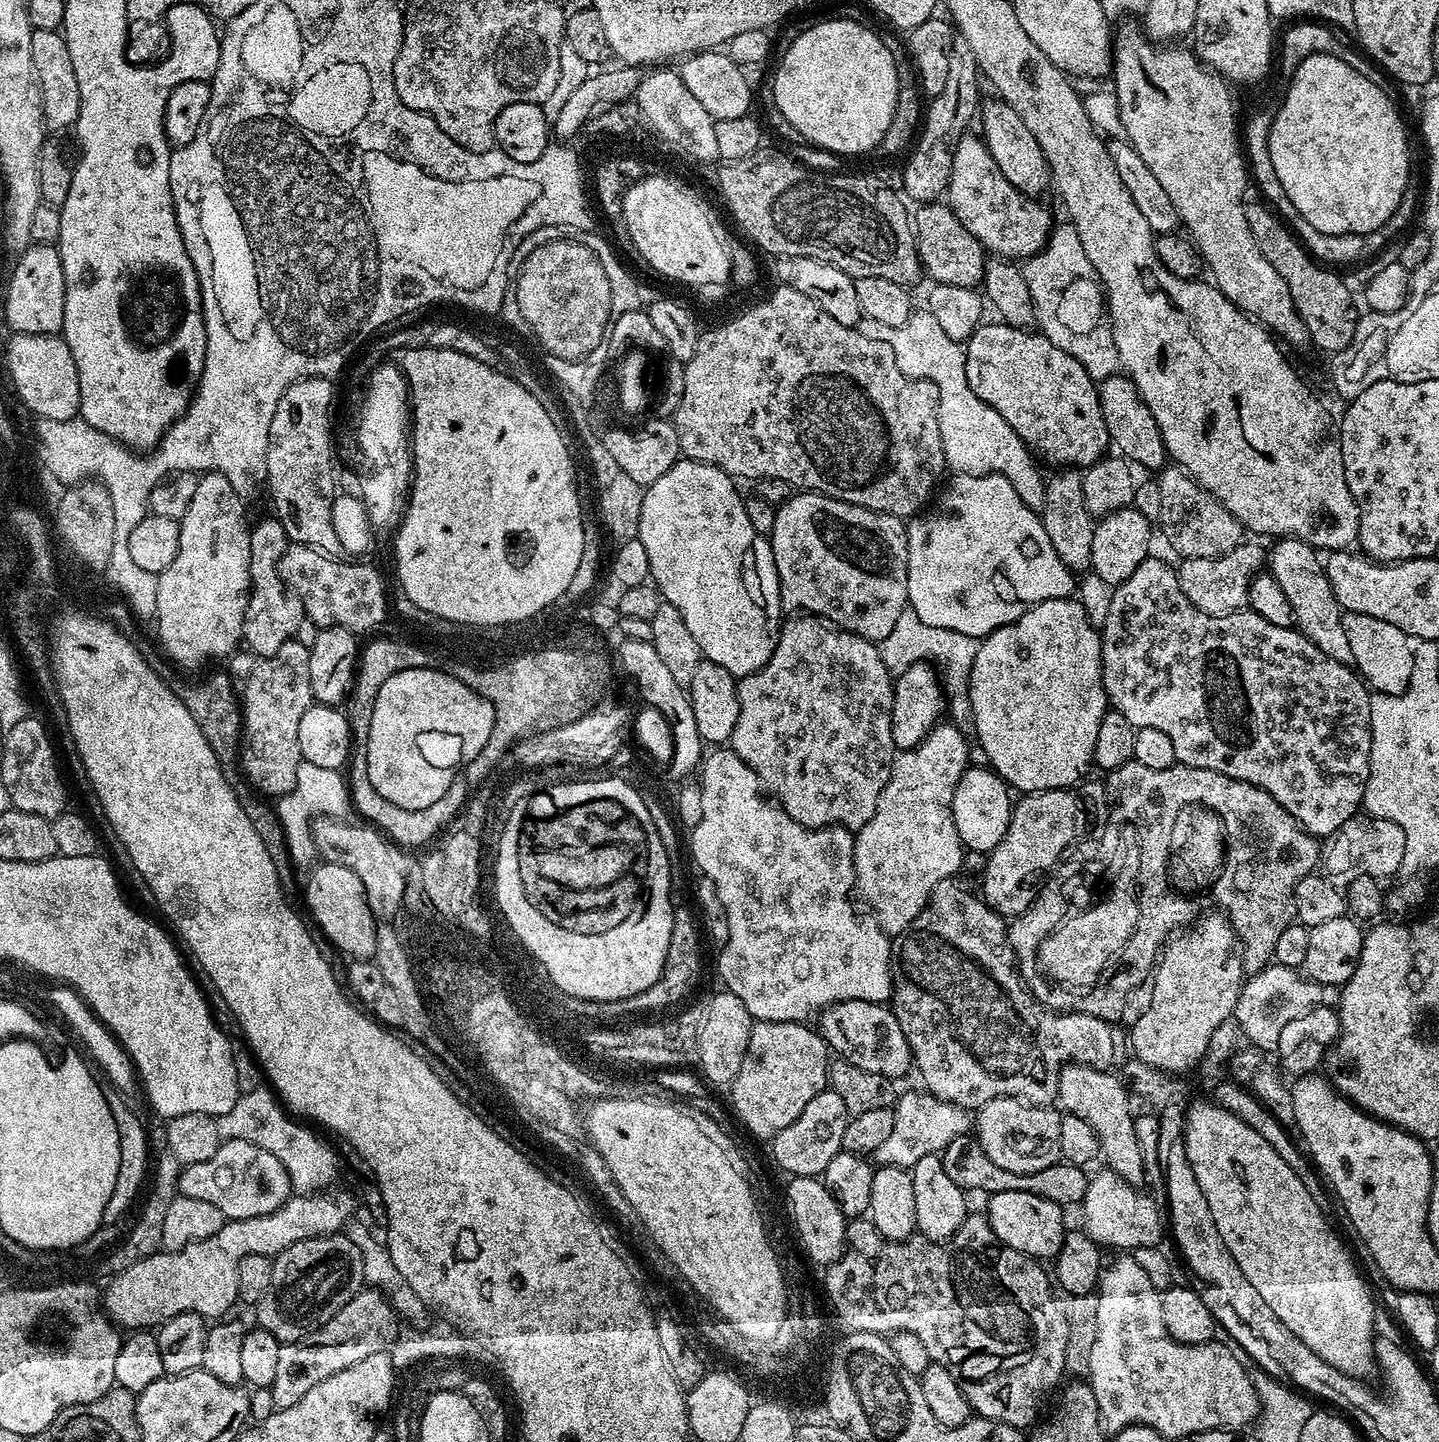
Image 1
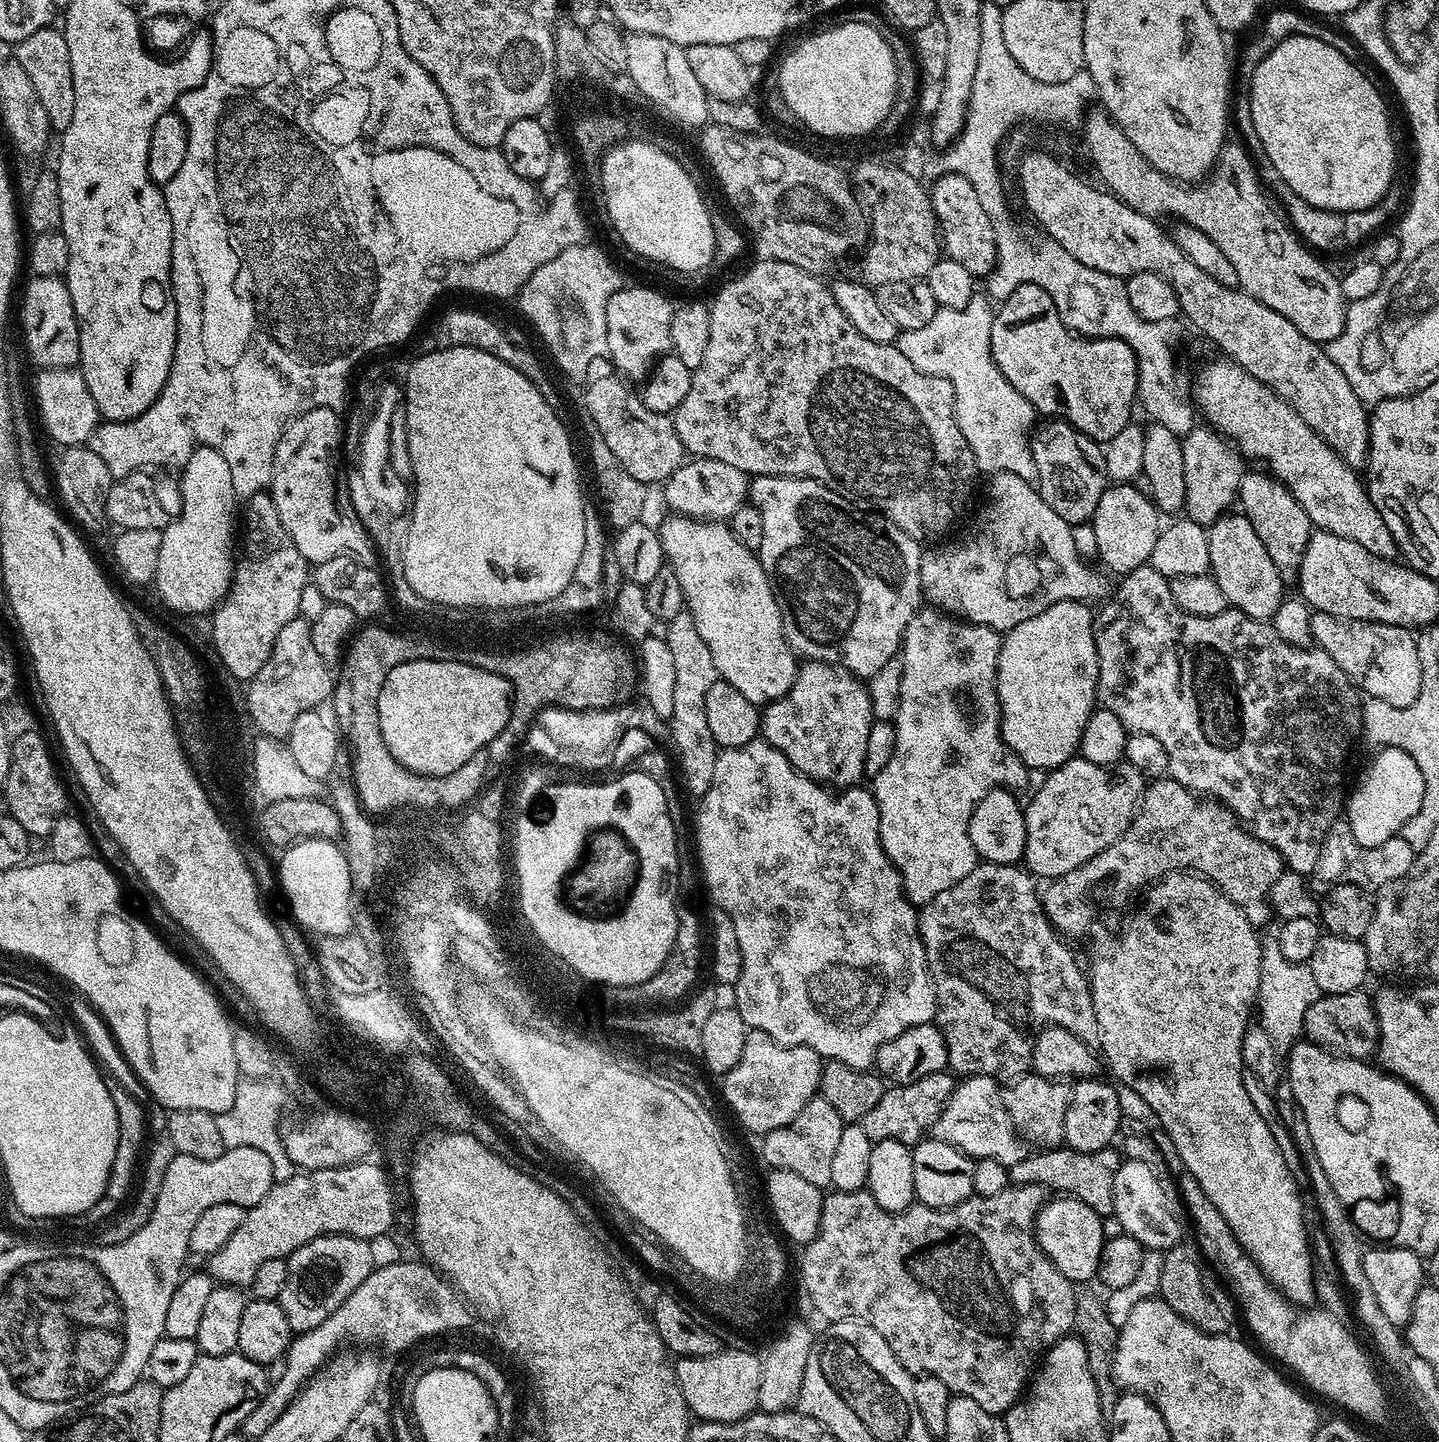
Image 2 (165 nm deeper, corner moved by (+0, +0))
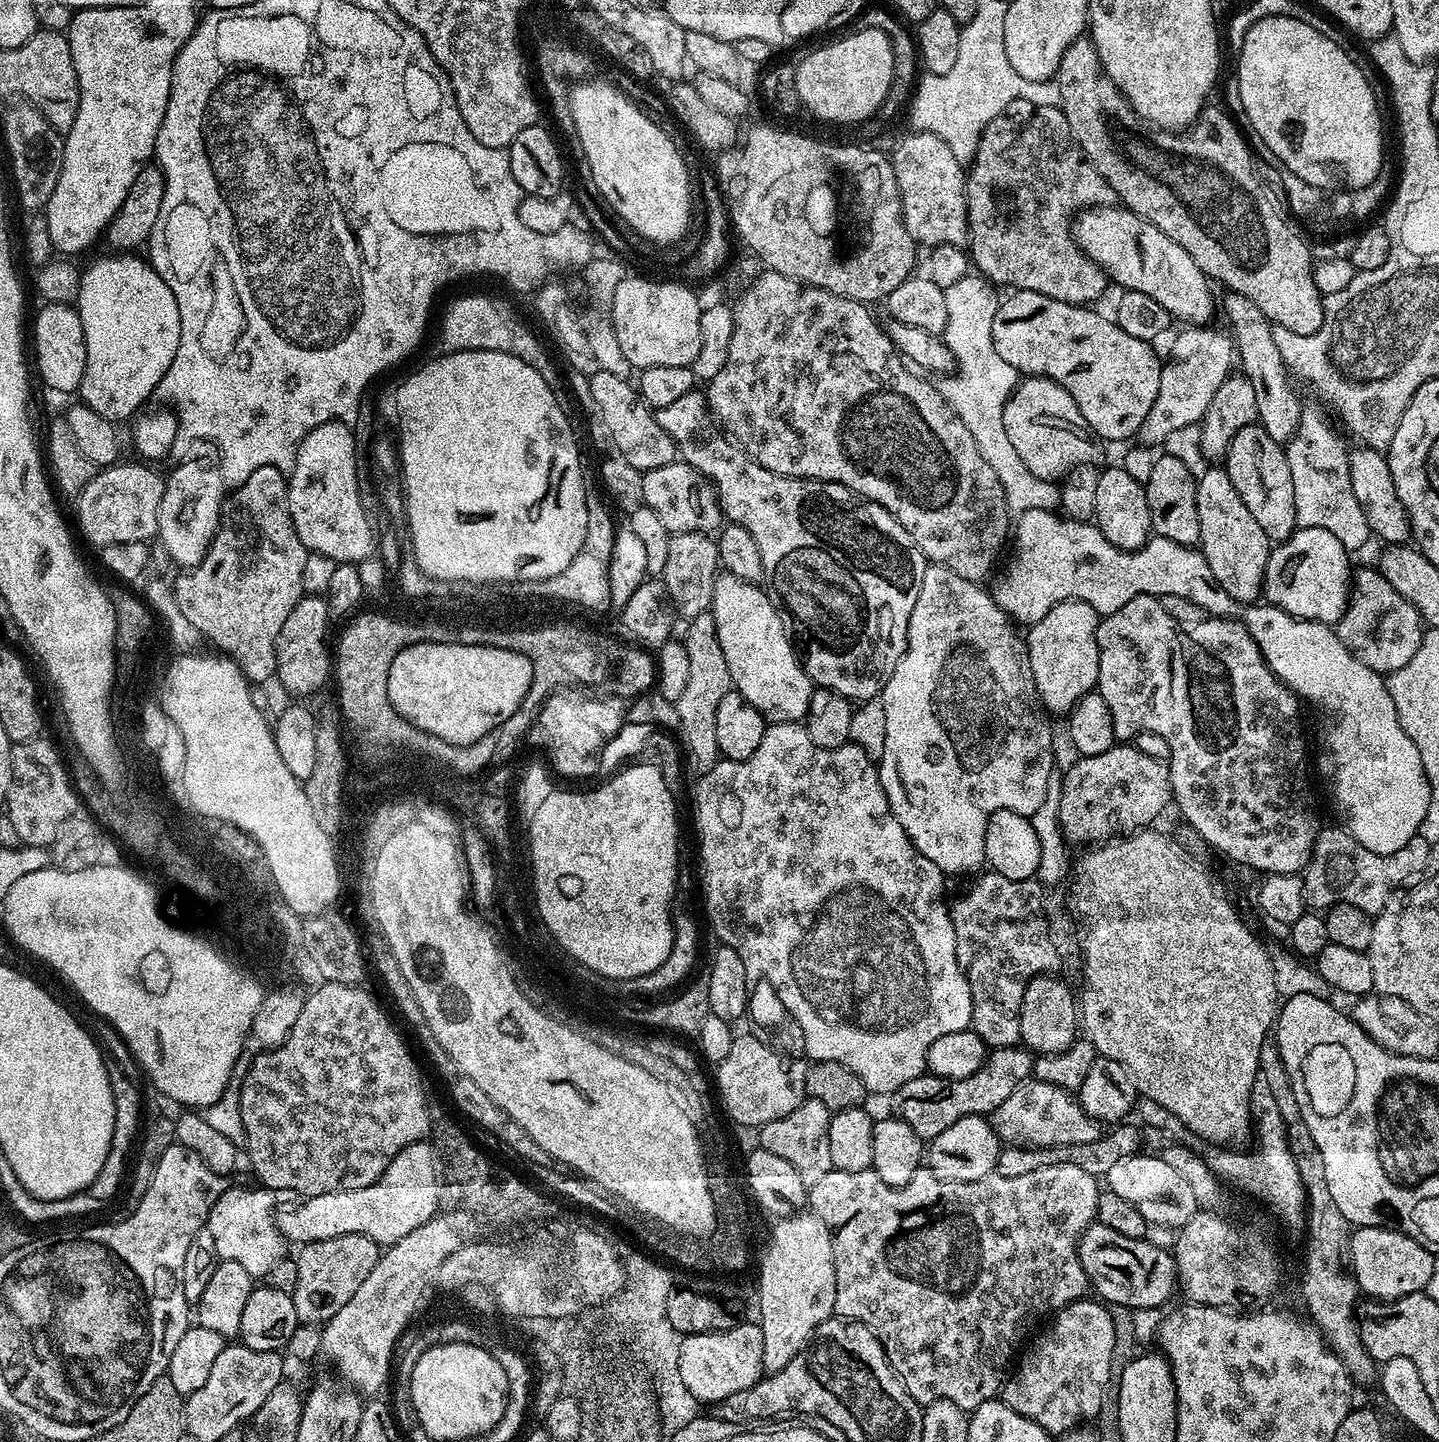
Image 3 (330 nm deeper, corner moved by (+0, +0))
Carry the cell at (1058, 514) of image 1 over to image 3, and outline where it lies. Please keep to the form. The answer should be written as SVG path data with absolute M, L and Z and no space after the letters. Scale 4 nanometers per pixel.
M1024 376L1017 383L1015 390L1008 395L1006 406L1002 410L1002 426L1006 426L1006 438L1010 438L1014 450L1018 450L1018 458L1026 462L1030 474L1049 482L1063 481L1065 476L1069 476L1075 468L1086 468L1099 465L1104 452L1101 441L1096 432L1082 418L1078 410L1078 402L1070 398L1070 394L1058 382L1054 382L1045 376Z

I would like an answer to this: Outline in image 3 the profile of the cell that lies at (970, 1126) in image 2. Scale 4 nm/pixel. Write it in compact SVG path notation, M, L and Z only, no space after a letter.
M1035 1078L1023 1080L1018 1090L1014 1090L1014 1094L1010 1094L1010 1098L1006 1098L1006 1102L1002 1102L1002 1106L998 1106L998 1110L991 1113L990 1123L996 1132L996 1137L1005 1145L1017 1144L1020 1148L1036 1148L1036 1150L1094 1142L1102 1134L1101 1121L1090 1115L1069 1089L1059 1088L1050 1082L1042 1082Z

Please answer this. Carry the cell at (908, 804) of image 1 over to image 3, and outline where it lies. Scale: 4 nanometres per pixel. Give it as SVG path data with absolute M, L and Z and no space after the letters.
M929 563L922 574L922 590L918 590L918 602L914 602L914 610L910 610L908 648L902 654L898 666L894 666L890 682L886 682L884 691L878 697L886 710L886 746L878 756L882 790L890 802L894 818L902 822L902 830L906 830L910 842L945 874L972 871L975 873L985 863L986 826L997 810L1009 806L1022 806L1024 815L1031 817L1046 798L1050 770L1054 767L1052 728L1048 725L1049 717L1034 686L1034 674L1030 670L1030 658L1025 641L1021 633L1019 636L1015 630L1017 631L1013 621L996 605L996 600L987 587L984 588L975 580L967 580L954 574L954 570L945 568L943 564Z

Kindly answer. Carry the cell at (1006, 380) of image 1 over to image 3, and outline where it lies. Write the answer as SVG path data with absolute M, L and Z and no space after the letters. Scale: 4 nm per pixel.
M1016 290L1011 294L1005 295L1000 301L1000 309L998 314L994 314L994 350L998 350L999 356L1006 362L1010 362L1010 366L1016 368L1017 373L1024 376L1045 376L1054 382L1058 382L1058 386L1062 386L1070 394L1070 398L1074 398L1074 402L1078 402L1078 410L1082 414L1082 418L1086 418L1086 422L1094 429L1097 437L1101 441L1107 440L1128 440L1139 433L1142 422L1146 422L1146 414L1150 414L1150 406L1154 406L1154 398L1158 398L1158 386L1160 385L1160 370L1162 367L1161 357L1156 357L1156 352L1149 341L1142 338L1134 338L1130 334L1126 334L1126 330L1122 330L1115 319L1103 316L1100 312L1092 312L1091 307L1081 306L1079 304L1067 304L1066 302L1058 302L1058 298L1046 298L1046 294L1038 294L1034 290L1026 290L1025 292Z

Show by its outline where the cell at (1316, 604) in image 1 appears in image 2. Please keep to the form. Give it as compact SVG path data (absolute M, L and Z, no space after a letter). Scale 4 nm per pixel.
M1248 470L1241 475L1238 504L1239 507L1244 507L1241 508L1242 514L1248 519L1250 526L1254 526L1254 534L1262 538L1262 546L1266 546L1274 566L1278 566L1285 585L1292 586L1297 583L1300 575L1302 554L1313 534L1314 525L1310 522L1306 510L1298 506L1298 502L1284 484L1267 471L1259 471Z

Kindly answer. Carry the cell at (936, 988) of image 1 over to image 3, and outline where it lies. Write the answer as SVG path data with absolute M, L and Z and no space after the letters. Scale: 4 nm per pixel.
M991 870L981 871L976 878L977 880L950 904L956 935L956 953L968 973L972 991L970 1028L982 1037L989 1049L1010 1048L1020 1044L1022 994L1029 979L1051 973L1060 967L1058 954L1055 953L1053 943L1050 942L1044 915L1046 888L1036 878L1015 880Z

